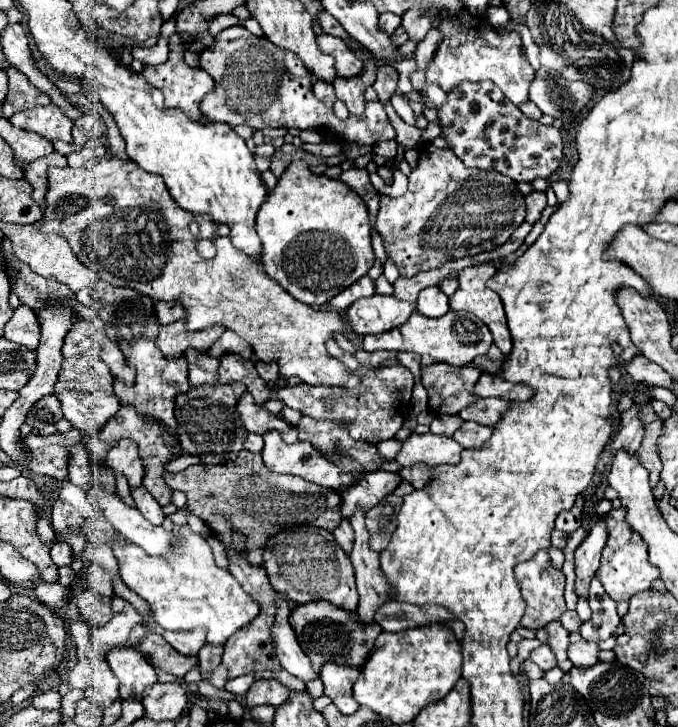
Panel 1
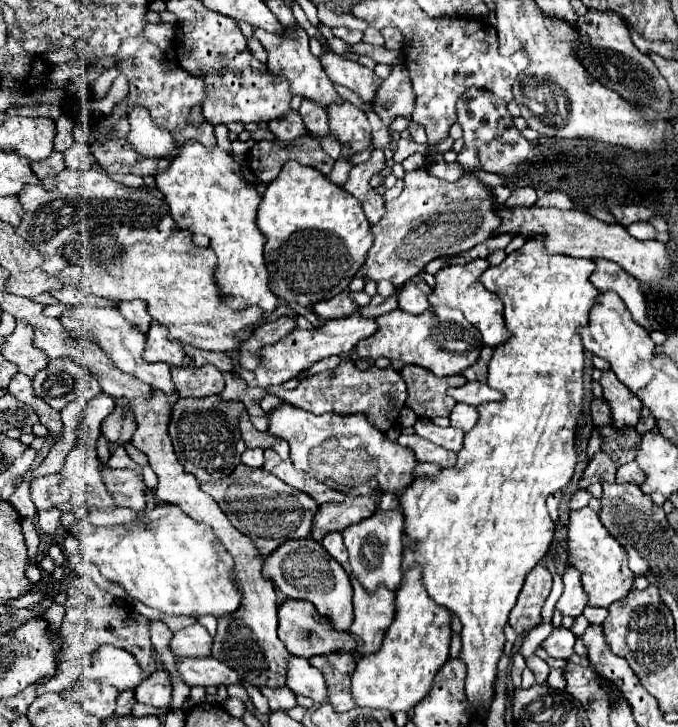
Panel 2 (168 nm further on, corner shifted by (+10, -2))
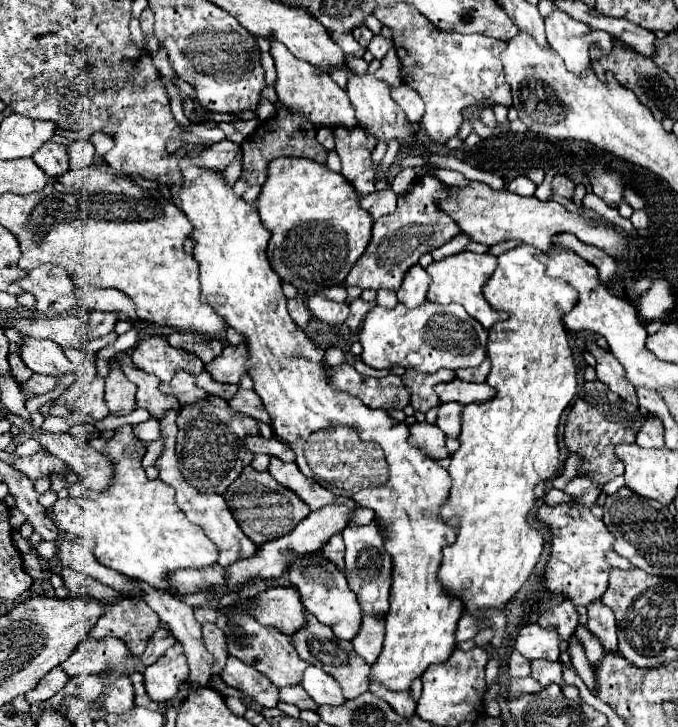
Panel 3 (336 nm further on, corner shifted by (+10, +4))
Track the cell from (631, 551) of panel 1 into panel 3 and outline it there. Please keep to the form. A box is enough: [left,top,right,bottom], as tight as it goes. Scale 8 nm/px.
[538,503,614,605]

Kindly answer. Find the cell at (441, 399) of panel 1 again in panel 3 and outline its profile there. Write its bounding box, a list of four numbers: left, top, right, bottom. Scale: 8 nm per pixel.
[402,369,456,413]

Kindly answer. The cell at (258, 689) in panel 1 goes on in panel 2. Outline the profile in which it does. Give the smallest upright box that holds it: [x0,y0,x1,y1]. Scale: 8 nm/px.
[260,687,296,709]

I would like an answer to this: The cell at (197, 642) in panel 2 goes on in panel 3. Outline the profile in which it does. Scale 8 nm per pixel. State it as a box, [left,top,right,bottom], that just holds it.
[202,623,228,677]

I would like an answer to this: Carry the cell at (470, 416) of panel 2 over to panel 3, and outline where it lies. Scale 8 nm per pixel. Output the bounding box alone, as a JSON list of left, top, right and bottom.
[436,403,462,437]

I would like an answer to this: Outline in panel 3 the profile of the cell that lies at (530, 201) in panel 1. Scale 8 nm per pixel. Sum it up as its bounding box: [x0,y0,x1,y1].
[506,177,536,195]

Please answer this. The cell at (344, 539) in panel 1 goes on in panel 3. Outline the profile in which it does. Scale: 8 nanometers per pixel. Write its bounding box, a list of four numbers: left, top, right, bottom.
[322,535,344,571]

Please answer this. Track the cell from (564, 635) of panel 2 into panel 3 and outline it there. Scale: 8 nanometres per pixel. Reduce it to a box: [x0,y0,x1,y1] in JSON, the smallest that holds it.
[516,623,560,661]

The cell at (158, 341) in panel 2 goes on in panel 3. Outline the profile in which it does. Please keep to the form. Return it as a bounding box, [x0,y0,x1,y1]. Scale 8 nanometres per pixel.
[132,335,204,381]

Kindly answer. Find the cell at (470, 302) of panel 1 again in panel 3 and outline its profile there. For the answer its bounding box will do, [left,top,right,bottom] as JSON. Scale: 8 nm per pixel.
[426,253,506,329]

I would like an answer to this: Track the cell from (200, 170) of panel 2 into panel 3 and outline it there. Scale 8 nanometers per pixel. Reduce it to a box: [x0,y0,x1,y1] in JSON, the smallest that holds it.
[170,155,464,691]

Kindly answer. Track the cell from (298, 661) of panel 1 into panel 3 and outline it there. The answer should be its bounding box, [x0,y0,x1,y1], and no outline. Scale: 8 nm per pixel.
[300,665,346,705]

